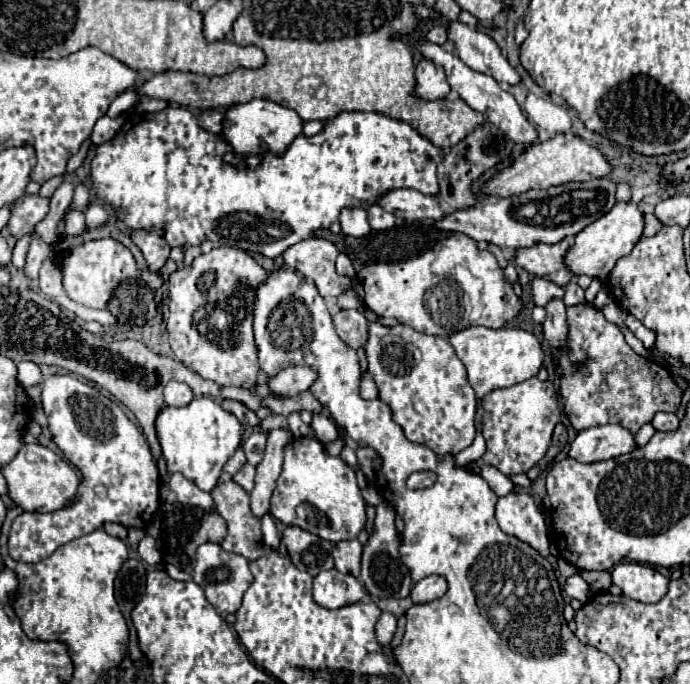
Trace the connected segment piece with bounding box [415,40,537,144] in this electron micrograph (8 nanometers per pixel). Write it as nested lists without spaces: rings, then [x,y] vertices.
[[[417,40],[417,50],[423,54],[425,60],[431,60],[435,66],[443,68],[445,70],[445,76],[447,76],[447,82],[451,86],[451,90],[455,90],[463,102],[467,102],[473,110],[477,112],[483,112],[485,118],[497,126],[509,140],[513,142],[521,142],[521,144],[533,144],[535,138],[537,138],[537,130],[535,126],[529,122],[529,118],[523,114],[523,110],[517,106],[513,94],[509,94],[495,78],[487,76],[487,74],[481,74],[477,70],[471,70],[467,64],[463,64],[455,54],[449,54],[445,52],[441,46],[429,42],[429,40]]]

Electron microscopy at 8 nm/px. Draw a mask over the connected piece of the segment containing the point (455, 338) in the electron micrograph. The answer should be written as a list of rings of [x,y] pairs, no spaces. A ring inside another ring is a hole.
[[[469,326],[469,328],[453,334],[449,338],[449,342],[455,348],[459,360],[465,364],[467,374],[469,374],[469,384],[473,386],[475,396],[477,396],[477,418],[475,418],[477,434],[475,434],[475,440],[469,448],[465,448],[463,452],[459,452],[455,456],[455,464],[461,468],[467,468],[471,462],[479,460],[485,454],[485,438],[481,434],[481,416],[483,416],[481,400],[483,400],[483,396],[491,394],[497,388],[507,388],[507,386],[513,386],[513,384],[519,384],[523,380],[537,376],[543,366],[545,354],[543,354],[539,338],[523,328],[491,330],[491,328],[481,328],[481,326]]]

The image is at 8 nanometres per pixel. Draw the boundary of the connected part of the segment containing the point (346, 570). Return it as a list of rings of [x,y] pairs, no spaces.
[[[345,540],[345,542],[335,544],[335,548],[333,548],[335,568],[343,574],[353,574],[355,578],[359,578],[361,550],[363,550],[363,546],[359,544],[359,540]]]

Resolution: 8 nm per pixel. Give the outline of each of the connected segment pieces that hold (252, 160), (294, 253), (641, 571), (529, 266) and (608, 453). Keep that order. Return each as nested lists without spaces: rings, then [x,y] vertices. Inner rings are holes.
[[[251,100],[247,104],[237,104],[229,108],[229,112],[225,114],[225,132],[221,132],[221,138],[225,138],[233,146],[233,152],[225,154],[225,160],[229,160],[231,164],[239,164],[241,158],[247,158],[247,166],[255,168],[259,164],[261,154],[285,152],[285,148],[301,132],[303,132],[303,120],[291,108],[285,108],[271,100]]]
[[[323,238],[301,240],[293,246],[289,246],[281,254],[281,258],[287,266],[295,268],[297,272],[301,272],[307,280],[311,280],[317,286],[331,316],[340,310],[335,304],[337,296],[341,292],[345,292],[345,288],[351,286],[351,278],[339,276],[335,272],[337,254],[339,254],[339,250],[335,248],[335,244],[331,244],[329,240],[323,240]]]
[[[619,563],[611,574],[613,574],[613,584],[617,584],[627,598],[645,604],[655,604],[667,594],[669,580],[649,564]]]
[[[567,236],[565,240],[561,240],[557,244],[539,242],[529,248],[519,248],[519,250],[515,250],[515,262],[523,270],[527,270],[531,276],[547,278],[547,280],[563,286],[573,280],[573,274],[565,268],[565,262],[563,262],[563,256],[571,244],[573,244],[573,238]]]
[[[605,424],[581,430],[571,444],[569,456],[579,462],[601,462],[629,454],[637,448],[635,434],[619,424]]]

